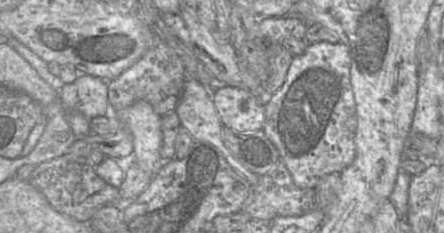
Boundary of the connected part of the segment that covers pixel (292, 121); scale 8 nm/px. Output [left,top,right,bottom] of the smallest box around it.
[263,41,357,189]

